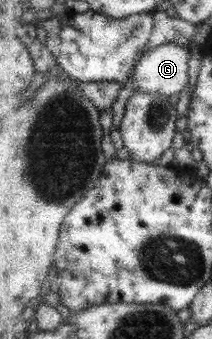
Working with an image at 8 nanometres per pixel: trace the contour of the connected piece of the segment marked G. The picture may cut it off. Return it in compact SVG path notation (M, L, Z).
M174 41L143 54L134 71L135 90L167 96L183 92L189 84L189 58L189 46Z

